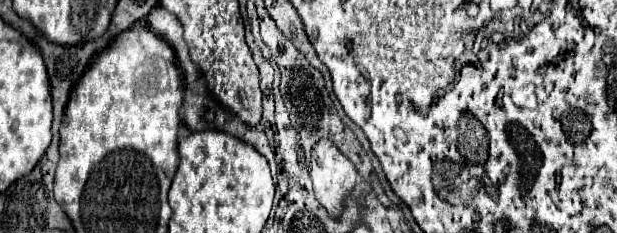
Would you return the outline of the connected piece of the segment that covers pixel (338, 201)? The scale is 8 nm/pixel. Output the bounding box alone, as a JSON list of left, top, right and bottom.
[309,139,359,217]

